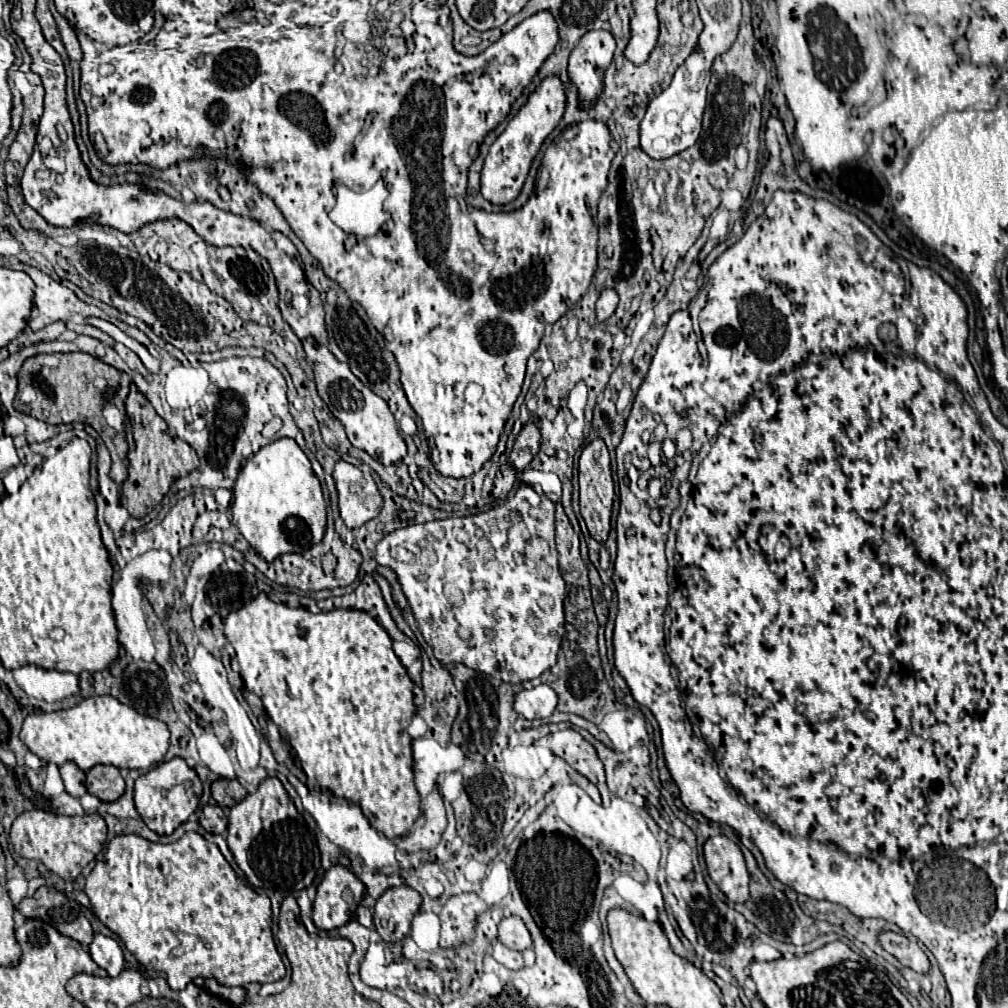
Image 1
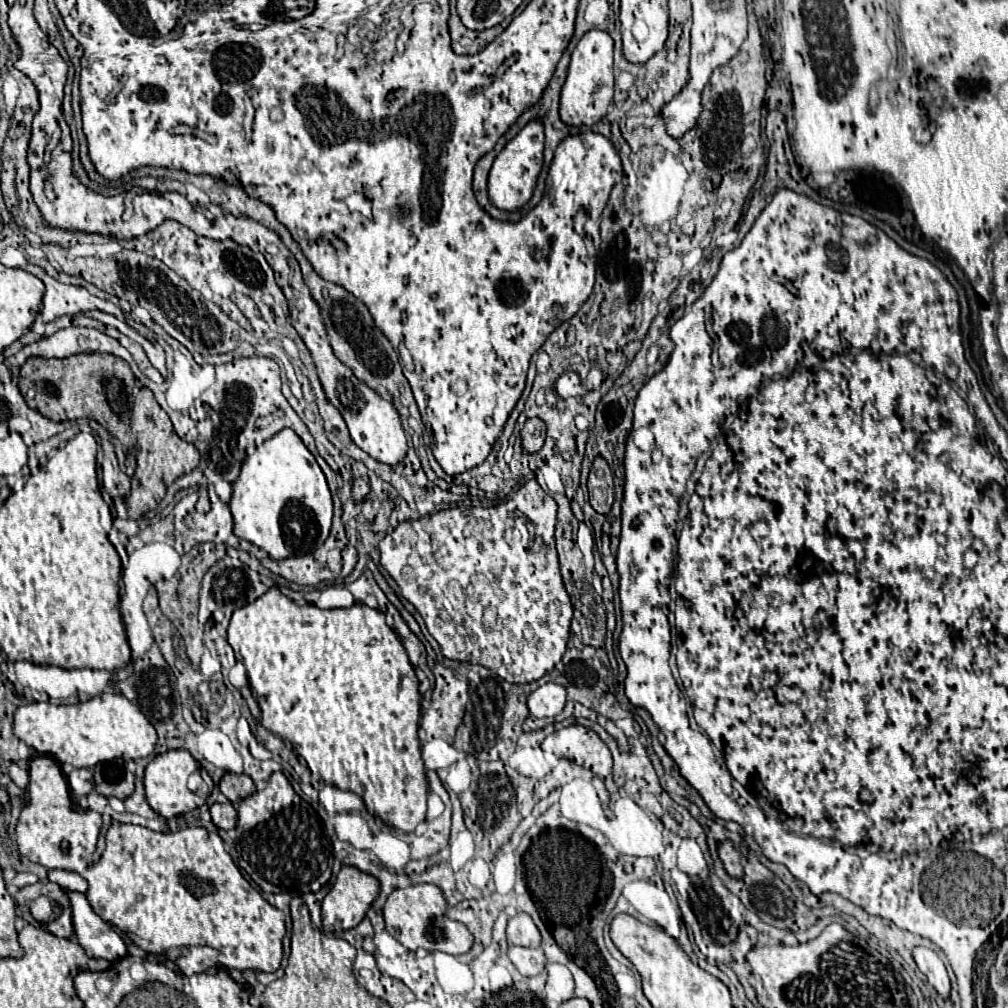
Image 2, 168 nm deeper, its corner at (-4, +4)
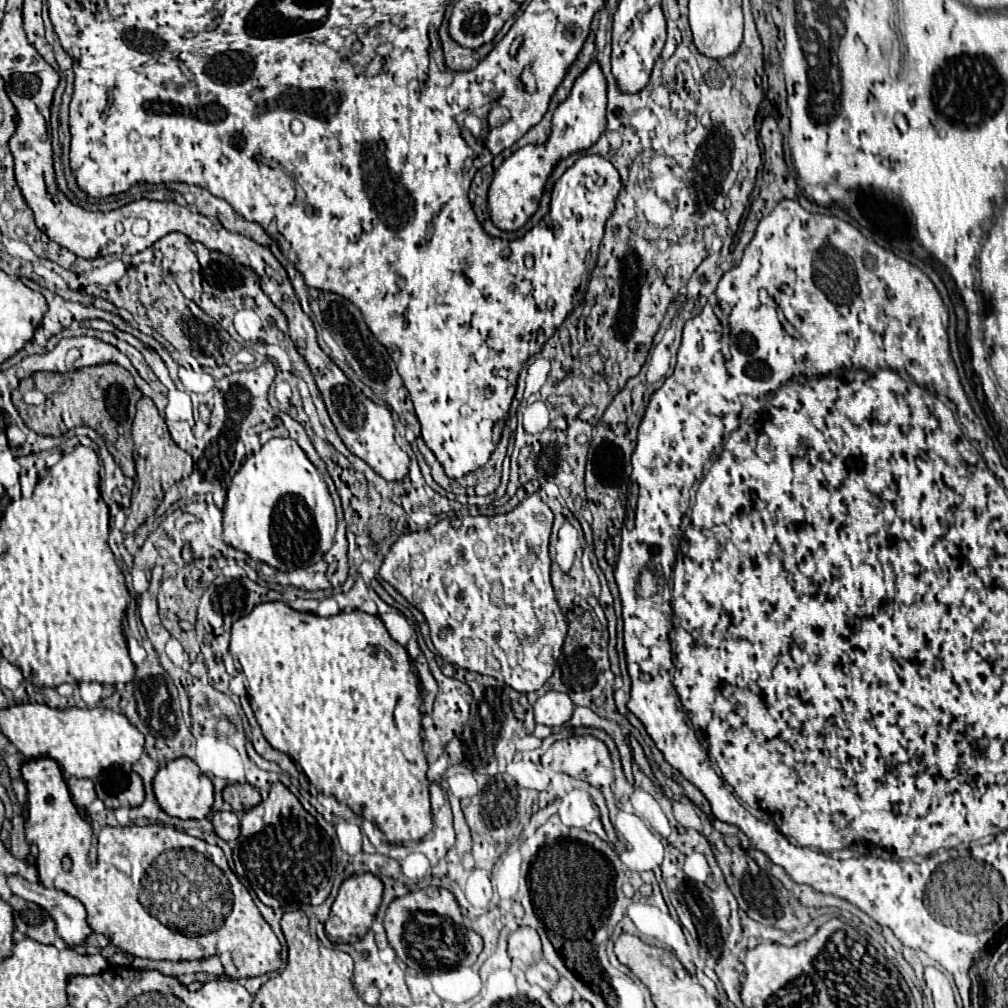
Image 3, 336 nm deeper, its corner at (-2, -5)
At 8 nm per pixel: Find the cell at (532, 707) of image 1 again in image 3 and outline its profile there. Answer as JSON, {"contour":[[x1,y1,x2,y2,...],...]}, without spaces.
{"contour":[[547,691,543,697,537,699,533,711,535,711,535,721,541,725,549,727,559,727,565,721,571,719,573,715,573,701,569,699,567,693,559,691]]}

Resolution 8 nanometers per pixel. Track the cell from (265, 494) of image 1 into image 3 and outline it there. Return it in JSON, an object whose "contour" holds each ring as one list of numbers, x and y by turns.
{"contour":[[275,437,253,453,233,477,223,505,223,541,279,571,317,563,333,545,335,527,327,485,293,439]]}

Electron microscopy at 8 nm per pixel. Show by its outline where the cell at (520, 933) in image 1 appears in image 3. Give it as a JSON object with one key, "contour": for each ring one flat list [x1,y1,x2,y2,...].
{"contour":[[519,927,509,935,509,957,521,961,523,965,537,963,541,955,541,939,535,929]]}

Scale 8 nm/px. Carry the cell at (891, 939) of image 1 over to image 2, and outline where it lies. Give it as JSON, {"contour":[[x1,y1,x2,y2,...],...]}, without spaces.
{"contour":[[913,948,913,958,917,962,917,968,927,976,929,984,937,990,937,994,949,1000,951,986,949,986,949,976,941,958,929,948]]}

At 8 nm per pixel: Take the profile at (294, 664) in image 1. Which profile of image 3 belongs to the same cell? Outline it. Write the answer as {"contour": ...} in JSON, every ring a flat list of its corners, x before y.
{"contour":[[281,601,261,603,249,615,245,615,233,623,229,651,231,651,231,655,235,655,239,659,241,669,247,677,249,703,253,707,253,713,257,717,257,723,261,725,265,739,271,743,273,749,287,753,297,765,301,765,301,769,309,777,311,785,319,793,333,795,339,803,349,805,359,817,371,819,385,833,387,841,421,841,431,831,433,821,431,821,431,807,429,807,429,781,425,775,427,759,421,749,421,703,423,703,423,697,419,693,419,679,411,671,411,663,409,663,409,655,407,655,405,647,401,647,397,641,391,639,383,621,377,615,367,615,363,611,349,611,349,613,339,613,335,617,323,619,313,613,299,613]]}

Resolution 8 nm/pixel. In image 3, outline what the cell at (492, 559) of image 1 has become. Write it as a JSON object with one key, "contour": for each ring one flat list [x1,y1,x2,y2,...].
{"contour":[[539,493,525,497,505,515,465,517,459,529,443,519,427,531,401,535,385,555,379,575,425,615,431,641,445,663,501,679,519,693,531,693,553,675,568,631,549,579,551,525,553,513]]}

